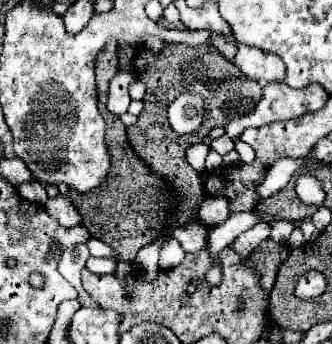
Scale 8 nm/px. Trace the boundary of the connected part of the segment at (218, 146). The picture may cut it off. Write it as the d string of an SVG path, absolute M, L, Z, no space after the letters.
M223 134L221 138L217 138L217 140L211 142L211 148L217 150L219 154L227 154L227 152L233 150L233 140L231 140L227 134Z

